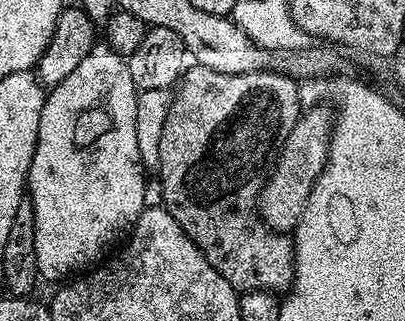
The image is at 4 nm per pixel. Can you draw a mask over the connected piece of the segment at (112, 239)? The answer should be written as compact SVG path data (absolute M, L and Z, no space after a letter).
M106 44L94 46L89 52L89 56L85 56L85 60L81 60L81 64L77 64L77 68L73 68L73 72L69 72L69 76L65 76L65 80L61 80L61 84L50 87L40 112L39 138L33 152L31 166L28 169L25 189L32 202L33 216L35 217L36 268L40 279L48 278L49 281L55 282L54 284L59 284L70 279L76 272L83 272L94 267L108 253L106 250L111 245L114 247L130 231L145 209L145 203L148 201L148 199L146 200L147 182L143 179L145 167L141 160L141 152L137 148L138 99L139 94L133 84L133 76L129 76L127 59L122 58L117 52L113 52Z

